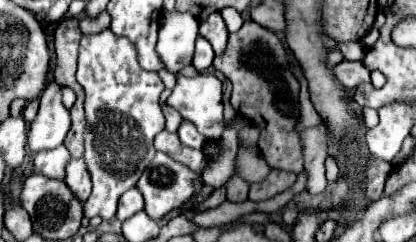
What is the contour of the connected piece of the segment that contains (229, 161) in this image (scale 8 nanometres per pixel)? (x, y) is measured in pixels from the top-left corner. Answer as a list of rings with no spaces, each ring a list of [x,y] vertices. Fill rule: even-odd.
[[[240,119],[240,123],[234,129],[224,131],[224,135],[222,135],[224,149],[222,149],[220,157],[216,161],[210,161],[208,167],[204,167],[204,171],[202,171],[204,181],[208,181],[208,185],[212,185],[214,189],[222,187],[234,175],[234,159],[236,159],[238,151],[238,131],[242,125],[244,125],[244,119]]]

